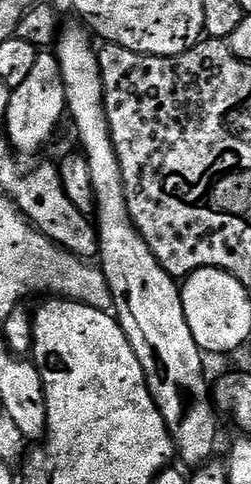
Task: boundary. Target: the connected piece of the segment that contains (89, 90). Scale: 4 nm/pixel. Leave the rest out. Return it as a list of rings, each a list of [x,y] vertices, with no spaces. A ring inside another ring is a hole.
[[[65,25],[61,29],[54,43],[54,53],[68,101],[66,114],[76,125],[79,149],[88,162],[88,179],[92,181],[92,192],[96,196],[94,225],[96,239],[100,241],[98,265],[110,284],[114,317],[126,340],[130,340],[138,364],[142,364],[150,396],[168,425],[175,453],[196,468],[213,457],[212,449],[216,446],[216,414],[210,399],[210,382],[204,379],[202,348],[194,340],[194,332],[190,332],[177,279],[171,278],[162,264],[158,264],[132,222],[116,149],[108,135],[98,50],[95,45],[92,47],[89,31],[80,26]]]

